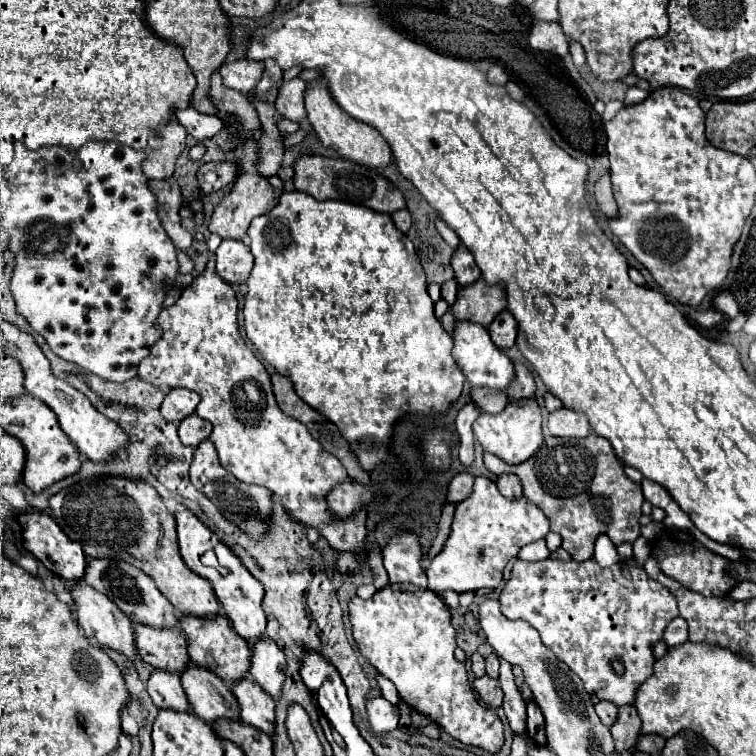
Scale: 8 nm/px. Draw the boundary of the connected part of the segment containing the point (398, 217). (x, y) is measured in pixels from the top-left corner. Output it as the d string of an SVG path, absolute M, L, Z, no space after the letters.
M398 210L398 212L394 212L392 214L392 220L394 220L394 224L396 224L396 228L400 230L400 232L408 232L408 228L410 228L410 212L408 210Z

